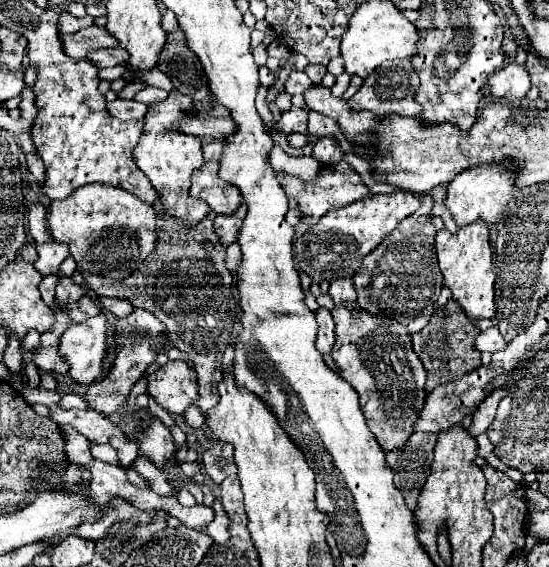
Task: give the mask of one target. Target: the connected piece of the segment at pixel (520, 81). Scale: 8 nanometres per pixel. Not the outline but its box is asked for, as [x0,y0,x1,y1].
[489,62,531,100]

